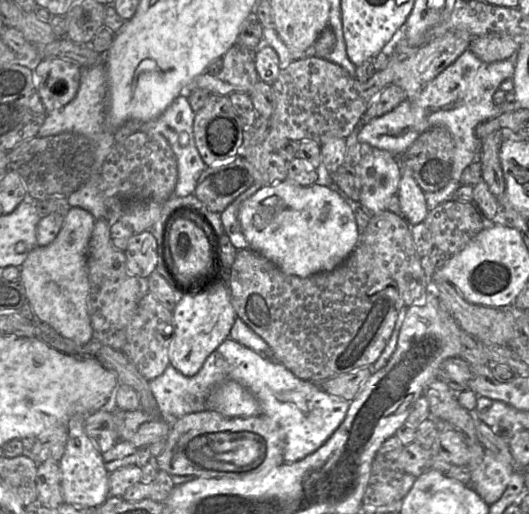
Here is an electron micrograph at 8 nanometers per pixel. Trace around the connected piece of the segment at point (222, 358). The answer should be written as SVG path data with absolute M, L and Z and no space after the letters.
M226 339L206 359L200 371L191 377L182 375L172 365L164 373L150 381L150 389L157 402L160 417L173 425L181 417L201 412L209 408L210 397L217 387L227 381L236 381L248 389L258 400L261 414L277 421L285 434L284 461L294 463L317 451L343 423L350 407L350 402L323 391L320 384L302 380L295 376L283 364L264 357L260 353L242 345L234 339Z

